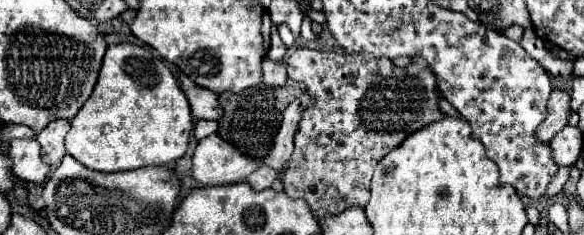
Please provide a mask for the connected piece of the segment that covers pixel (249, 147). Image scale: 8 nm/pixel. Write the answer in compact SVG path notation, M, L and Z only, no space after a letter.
M289 80L285 86L281 86L277 90L269 88L269 86L255 86L255 88L247 88L241 94L231 94L231 92L229 94L221 94L219 96L219 104L223 108L223 116L219 120L217 134L225 142L233 144L245 156L249 156L249 158L253 158L257 162L263 162L265 154L271 150L275 134L277 134L277 130L281 126L283 110L295 98L299 98L301 94L305 94L305 88L307 88L305 84Z

